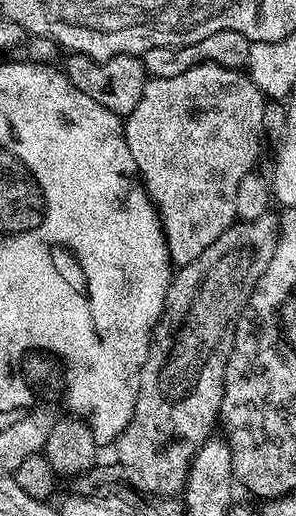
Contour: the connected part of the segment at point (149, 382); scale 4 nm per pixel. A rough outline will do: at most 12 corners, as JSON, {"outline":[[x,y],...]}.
{"outline":[[237,221],[173,274],[114,444],[179,496],[279,240]]}

